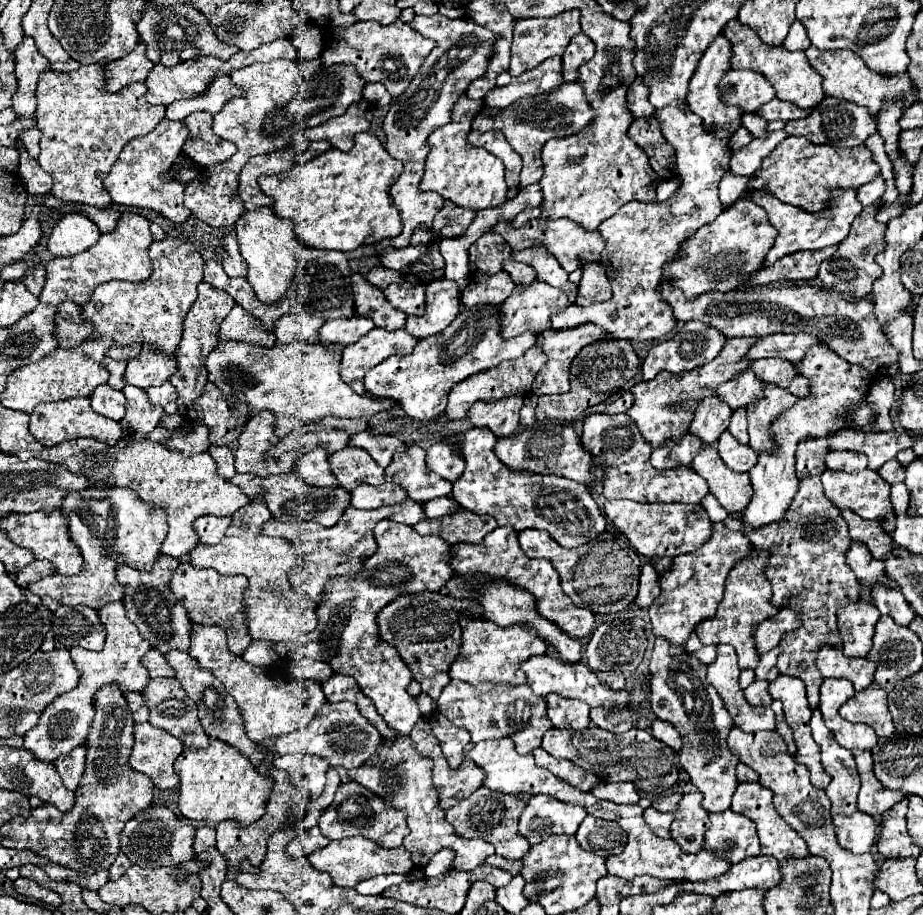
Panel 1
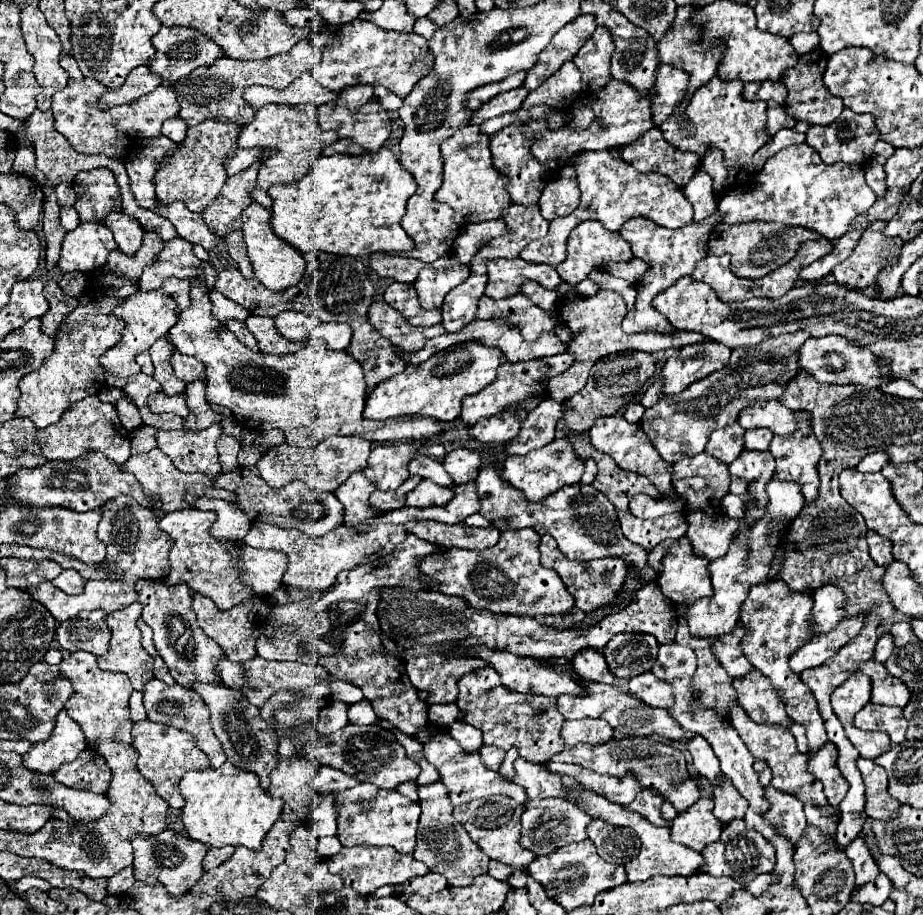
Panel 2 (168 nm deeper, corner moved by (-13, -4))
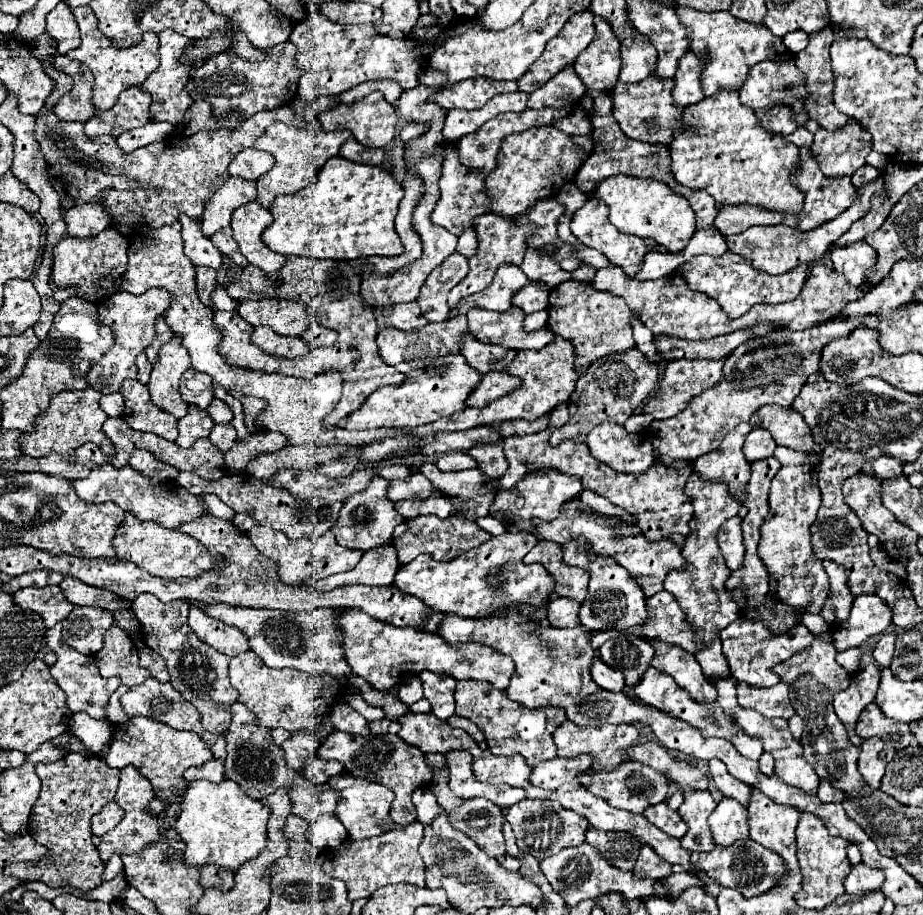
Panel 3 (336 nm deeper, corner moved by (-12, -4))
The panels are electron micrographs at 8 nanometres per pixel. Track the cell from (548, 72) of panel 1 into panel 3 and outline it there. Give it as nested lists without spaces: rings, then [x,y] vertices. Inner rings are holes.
[[[564,67],[554,79],[546,81],[542,89],[530,93],[528,107],[542,109],[542,107],[566,107],[566,103],[576,103],[586,93],[584,83],[578,79],[574,67]]]

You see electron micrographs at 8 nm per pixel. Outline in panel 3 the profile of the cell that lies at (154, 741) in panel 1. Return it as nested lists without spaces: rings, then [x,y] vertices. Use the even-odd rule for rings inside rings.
[[[134,717],[128,723],[118,725],[114,729],[114,741],[110,745],[110,751],[104,757],[104,761],[110,767],[122,769],[126,765],[134,765],[140,775],[152,781],[158,797],[166,803],[166,807],[178,807],[182,803],[180,799],[188,787],[188,781],[184,779],[184,771],[190,767],[200,767],[210,759],[212,753],[206,747],[206,743],[200,739],[200,735],[194,735],[190,731],[178,731],[160,721],[152,721],[146,717]]]

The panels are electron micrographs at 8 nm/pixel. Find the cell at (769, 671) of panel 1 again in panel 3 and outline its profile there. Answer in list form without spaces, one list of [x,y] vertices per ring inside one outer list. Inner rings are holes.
[[[860,595],[854,599],[850,617],[832,631],[836,651],[860,647],[868,637],[884,633],[892,623],[890,607],[876,595]]]

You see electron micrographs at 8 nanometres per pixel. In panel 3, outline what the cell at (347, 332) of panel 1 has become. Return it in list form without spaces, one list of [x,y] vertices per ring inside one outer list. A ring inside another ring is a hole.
[[[312,323],[302,337],[310,343],[310,347],[334,347],[338,341],[338,331],[330,331],[328,327],[322,327],[320,323]]]

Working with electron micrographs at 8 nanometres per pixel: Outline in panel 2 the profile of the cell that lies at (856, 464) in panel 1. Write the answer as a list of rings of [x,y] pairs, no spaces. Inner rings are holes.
[[[871,453],[871,455],[867,455],[861,463],[859,463],[859,467],[857,467],[857,471],[863,471],[863,473],[879,473],[881,469],[883,469],[883,465],[887,465],[889,463],[889,455],[887,453]]]

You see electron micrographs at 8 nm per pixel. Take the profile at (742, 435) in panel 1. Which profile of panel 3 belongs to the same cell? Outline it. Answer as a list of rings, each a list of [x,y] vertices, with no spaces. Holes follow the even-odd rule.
[[[752,429],[746,435],[744,447],[742,447],[742,451],[750,463],[770,457],[774,453],[774,449],[776,449],[776,443],[766,429]]]

